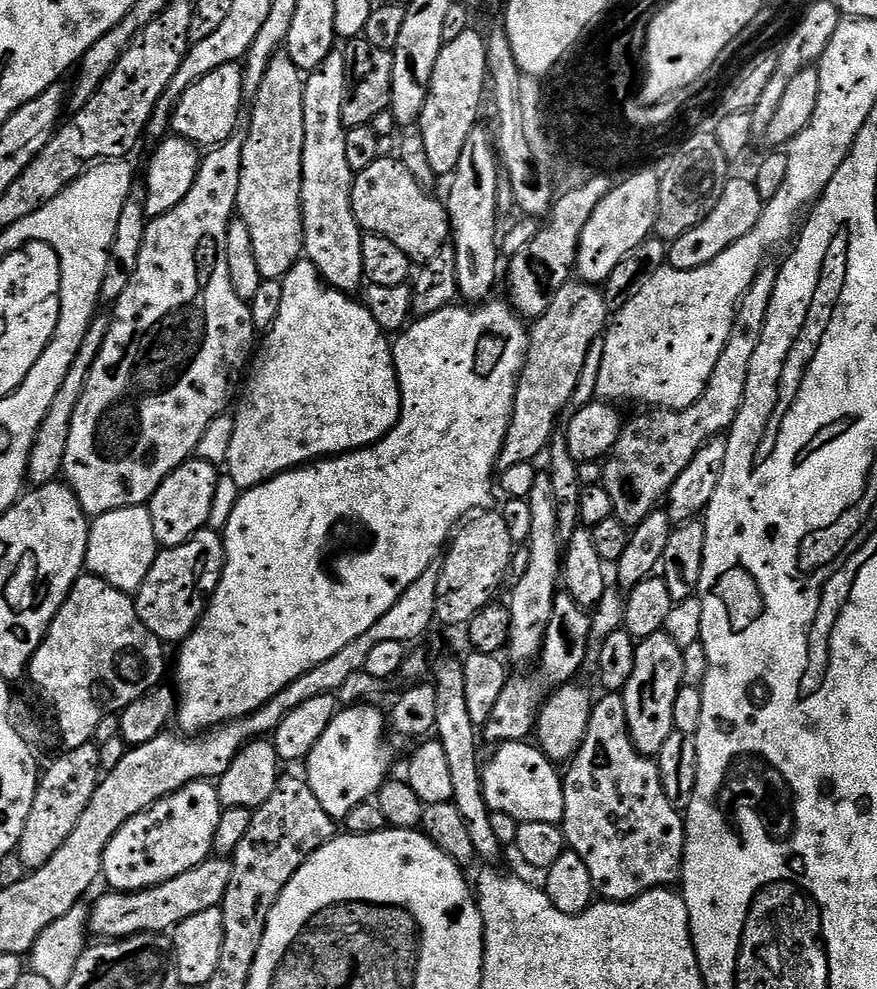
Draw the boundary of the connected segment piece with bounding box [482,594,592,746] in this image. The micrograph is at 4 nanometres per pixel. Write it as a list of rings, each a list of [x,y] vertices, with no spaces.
[[[566,594],[557,595],[554,610],[550,614],[550,622],[546,626],[544,635],[544,645],[540,648],[538,665],[540,673],[537,676],[516,676],[509,675],[506,686],[502,690],[502,695],[498,698],[498,703],[494,706],[494,714],[482,725],[482,736],[492,743],[492,746],[509,744],[512,740],[521,742],[527,741],[533,735],[536,718],[540,715],[541,708],[544,707],[546,697],[553,690],[577,679],[576,675],[581,675],[584,663],[586,662],[587,648],[590,646],[592,617],[574,598]]]

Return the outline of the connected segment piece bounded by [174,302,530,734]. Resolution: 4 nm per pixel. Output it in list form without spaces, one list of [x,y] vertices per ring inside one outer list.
[[[492,303],[464,306],[468,308],[443,308],[429,316],[413,319],[395,337],[392,361],[400,383],[400,417],[383,440],[369,444],[366,448],[357,448],[355,452],[342,452],[339,456],[329,456],[299,468],[291,468],[264,484],[241,491],[237,505],[222,531],[226,546],[224,573],[199,626],[182,641],[178,648],[180,653],[176,656],[174,688],[178,693],[178,703],[174,720],[176,724],[180,723],[181,733],[199,734],[227,724],[229,720],[243,720],[266,706],[266,702],[270,702],[282,690],[286,690],[290,682],[302,678],[306,670],[314,670],[314,666],[326,662],[326,658],[334,658],[334,654],[338,654],[342,646],[354,642],[358,634],[366,634],[366,630],[370,630],[370,626],[374,626],[374,622],[378,622],[378,618],[382,618],[382,614],[386,614],[386,610],[390,610],[390,606],[394,606],[394,602],[402,598],[404,591],[414,582],[418,582],[418,578],[426,574],[431,564],[441,559],[450,537],[457,531],[461,521],[471,517],[477,510],[487,509],[491,505],[488,503],[492,500],[492,486],[494,490],[494,477],[498,472],[496,459],[500,456],[506,430],[510,426],[516,387],[520,381],[520,372],[524,369],[524,359],[528,356],[530,335],[525,321],[517,315],[511,303]]]

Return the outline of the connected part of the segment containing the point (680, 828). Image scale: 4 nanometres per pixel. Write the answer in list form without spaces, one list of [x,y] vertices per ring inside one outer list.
[[[604,694],[601,697],[601,700],[599,697],[593,703],[590,722],[586,726],[586,734],[582,738],[576,755],[567,765],[568,773],[565,771],[562,776],[564,782],[564,823],[562,827],[565,845],[574,854],[578,854],[578,858],[582,858],[582,862],[586,862],[586,870],[590,870],[595,895],[608,902],[619,902],[638,898],[642,893],[649,892],[652,888],[666,888],[675,885],[680,880],[680,869],[684,867],[684,818],[681,809],[674,807],[670,798],[666,798],[666,790],[662,790],[662,778],[655,759],[642,755],[630,738],[623,695]]]

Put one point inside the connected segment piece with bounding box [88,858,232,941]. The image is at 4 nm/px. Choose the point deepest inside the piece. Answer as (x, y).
(117, 915)

